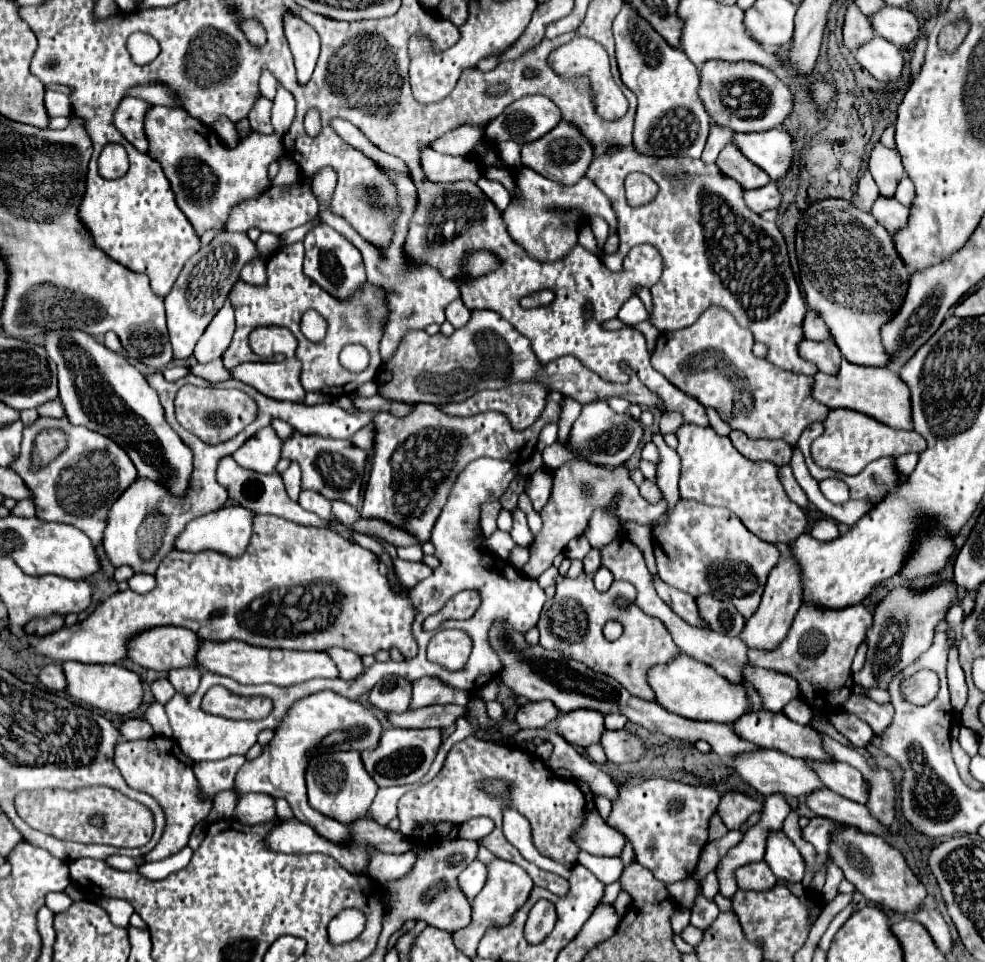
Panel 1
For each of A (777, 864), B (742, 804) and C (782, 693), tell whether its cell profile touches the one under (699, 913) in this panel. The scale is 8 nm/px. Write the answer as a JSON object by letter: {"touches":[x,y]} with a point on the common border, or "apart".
{"A":"apart","B":"apart","C":"apart"}

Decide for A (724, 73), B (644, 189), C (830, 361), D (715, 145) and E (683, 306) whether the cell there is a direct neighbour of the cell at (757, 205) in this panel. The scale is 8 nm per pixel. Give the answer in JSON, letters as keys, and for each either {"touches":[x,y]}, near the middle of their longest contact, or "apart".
{"A":"apart","B":"apart","C":"apart","D":"apart","E":{"touches":[748,205]}}

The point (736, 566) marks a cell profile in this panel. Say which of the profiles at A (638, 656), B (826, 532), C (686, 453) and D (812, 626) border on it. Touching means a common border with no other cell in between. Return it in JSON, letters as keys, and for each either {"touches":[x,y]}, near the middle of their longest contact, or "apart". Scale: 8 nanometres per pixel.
{"A":"apart","B":"apart","C":{"touches":[734,514]},"D":"apart"}

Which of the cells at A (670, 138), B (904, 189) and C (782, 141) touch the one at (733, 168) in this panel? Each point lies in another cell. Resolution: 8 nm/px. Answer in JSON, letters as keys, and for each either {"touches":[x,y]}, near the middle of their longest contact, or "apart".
{"A":"apart","B":"apart","C":{"touches":[752,161]}}

